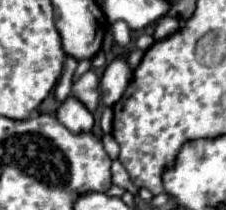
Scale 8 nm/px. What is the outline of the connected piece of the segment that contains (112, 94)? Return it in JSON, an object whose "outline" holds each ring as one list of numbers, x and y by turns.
{"outline":[[115,58,103,72,101,78,101,100,105,106,113,106,121,94,125,92,125,86,129,84,133,72,127,66,125,58]]}

